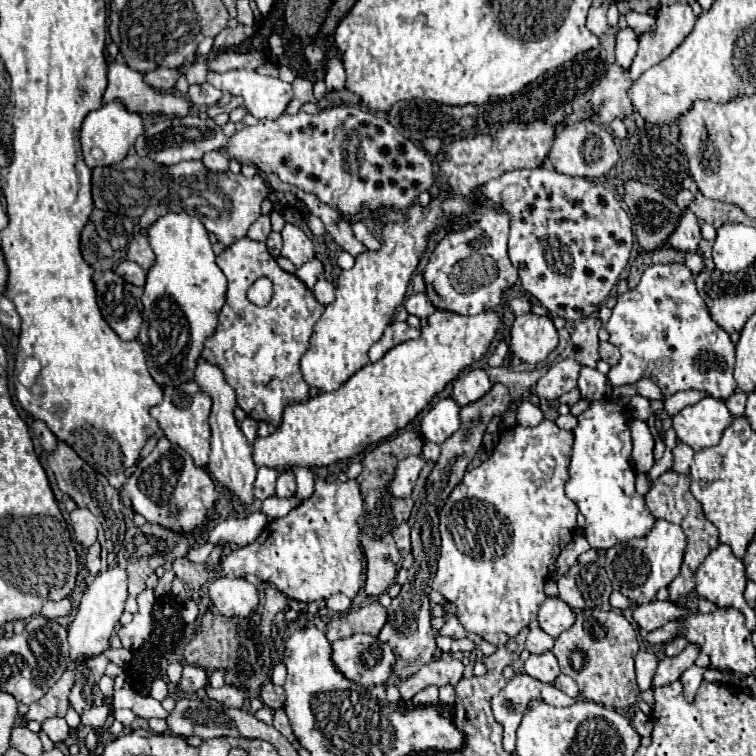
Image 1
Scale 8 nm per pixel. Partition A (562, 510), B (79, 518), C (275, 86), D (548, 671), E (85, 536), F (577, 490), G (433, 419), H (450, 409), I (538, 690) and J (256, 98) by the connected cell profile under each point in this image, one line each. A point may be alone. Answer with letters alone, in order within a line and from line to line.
A
B E
C J
D
F
G H
I

